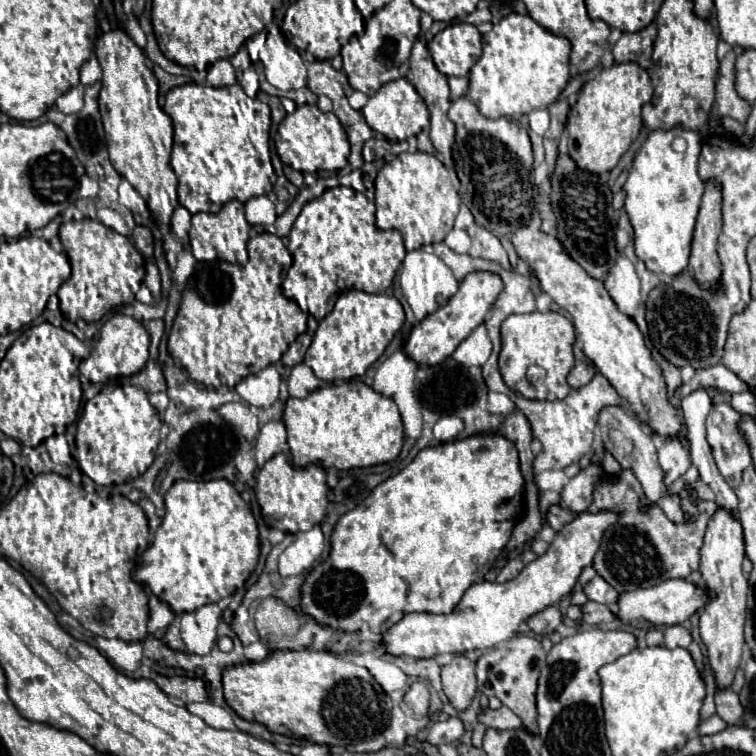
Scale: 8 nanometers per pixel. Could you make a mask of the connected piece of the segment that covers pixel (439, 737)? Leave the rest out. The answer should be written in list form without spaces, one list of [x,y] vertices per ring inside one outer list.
[[[448,718],[444,722],[436,722],[428,736],[426,736],[426,742],[438,746],[438,744],[454,744],[460,740],[460,736],[464,734],[464,726],[460,722],[460,718]]]

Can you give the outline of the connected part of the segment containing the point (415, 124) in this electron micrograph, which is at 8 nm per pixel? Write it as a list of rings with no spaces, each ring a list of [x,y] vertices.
[[[406,78],[388,82],[376,94],[372,94],[368,104],[362,108],[362,114],[372,130],[391,141],[408,140],[410,136],[420,134],[430,124],[430,116],[424,100],[418,96],[416,88]]]

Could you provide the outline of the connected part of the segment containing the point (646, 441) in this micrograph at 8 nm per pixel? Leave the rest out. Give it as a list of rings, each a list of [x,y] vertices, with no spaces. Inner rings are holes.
[[[608,406],[600,412],[600,418],[598,418],[598,424],[602,428],[602,438],[604,438],[604,446],[606,450],[610,450],[614,454],[614,458],[622,464],[622,468],[632,468],[632,472],[636,474],[638,482],[642,484],[644,488],[644,494],[650,502],[654,502],[658,508],[664,510],[664,514],[676,522],[676,524],[684,524],[684,522],[690,522],[690,518],[686,516],[686,512],[682,510],[680,506],[680,496],[678,494],[668,494],[668,486],[664,482],[664,472],[660,470],[660,464],[658,464],[658,458],[656,458],[656,446],[654,446],[654,440],[650,434],[646,434],[640,426],[640,422],[626,414],[626,410],[622,406]]]

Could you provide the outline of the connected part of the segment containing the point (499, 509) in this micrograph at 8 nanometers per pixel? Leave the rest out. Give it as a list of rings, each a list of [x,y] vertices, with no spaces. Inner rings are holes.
[[[472,436],[464,440],[454,440],[446,442],[440,446],[424,448],[418,452],[418,456],[396,476],[388,478],[380,486],[372,490],[372,494],[358,504],[354,510],[346,512],[334,526],[334,532],[330,536],[330,556],[320,562],[316,568],[312,568],[302,586],[300,586],[300,610],[314,618],[320,626],[330,626],[334,630],[342,632],[358,632],[364,626],[368,626],[374,634],[386,634],[398,620],[402,620],[404,614],[408,612],[430,612],[430,614],[450,614],[456,608],[456,602],[464,596],[464,590],[468,586],[482,582],[484,574],[490,570],[498,556],[510,538],[510,528],[508,524],[500,524],[504,520],[516,520],[522,512],[522,492],[524,492],[524,478],[520,474],[520,464],[518,464],[518,452],[514,444],[502,436]]]

